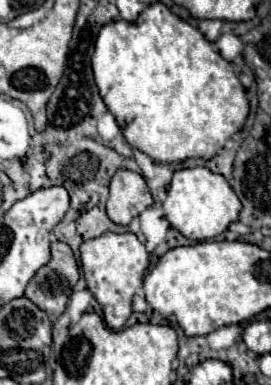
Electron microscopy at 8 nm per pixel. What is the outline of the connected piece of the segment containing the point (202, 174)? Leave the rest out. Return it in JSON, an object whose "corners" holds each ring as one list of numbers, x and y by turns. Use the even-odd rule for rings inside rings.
{"corners":[[197,166,197,168,177,170,173,174,173,180,167,188,167,198,161,204,161,208,169,224,183,236,191,240,211,240,223,234,229,228,229,224,237,220,241,212,241,202,221,174,211,172,205,166]]}

